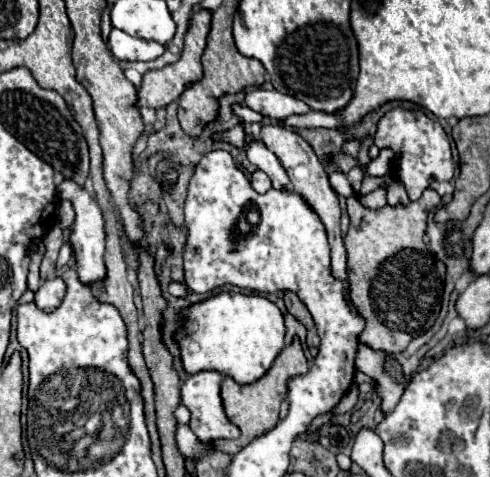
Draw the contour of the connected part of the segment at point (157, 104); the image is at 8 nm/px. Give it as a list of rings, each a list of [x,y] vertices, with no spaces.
[[[200,10],[192,22],[192,26],[186,32],[186,40],[184,40],[184,50],[180,54],[180,60],[174,64],[166,64],[160,70],[150,70],[142,76],[142,84],[138,86],[138,100],[136,100],[136,108],[162,108],[168,106],[170,102],[178,100],[178,96],[184,92],[184,88],[196,80],[202,78],[202,64],[200,64],[200,56],[206,48],[206,36],[210,32],[210,12],[208,10]]]

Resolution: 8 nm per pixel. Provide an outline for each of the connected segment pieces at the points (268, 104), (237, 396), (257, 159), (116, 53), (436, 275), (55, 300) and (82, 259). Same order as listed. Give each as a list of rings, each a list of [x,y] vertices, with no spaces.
[[[264,88],[246,92],[244,104],[272,120],[284,120],[292,114],[310,112],[310,108],[302,100],[296,100],[294,96],[288,96],[288,94],[282,94],[276,90],[264,90]]]
[[[294,338],[290,346],[284,346],[284,350],[278,354],[278,358],[274,360],[272,368],[256,382],[252,384],[236,384],[230,376],[224,378],[222,382],[222,402],[226,408],[226,416],[230,418],[232,424],[236,424],[240,428],[240,438],[234,440],[236,446],[228,446],[226,440],[216,444],[216,450],[228,452],[228,454],[236,454],[240,448],[248,446],[254,438],[262,436],[264,432],[272,430],[278,424],[278,410],[280,410],[280,402],[286,398],[286,382],[288,378],[296,376],[296,374],[306,374],[308,372],[308,362],[304,356],[304,350],[300,346],[300,340]]]
[[[250,142],[246,156],[252,164],[256,164],[256,168],[260,168],[262,172],[268,174],[268,178],[272,180],[274,188],[282,188],[282,186],[290,186],[288,174],[282,168],[280,160],[276,158],[274,152],[270,152],[262,142]]]
[[[112,28],[112,32],[110,32],[108,46],[110,46],[110,52],[116,60],[128,60],[128,62],[156,60],[164,52],[162,44],[134,38],[134,36],[130,36],[122,30],[116,30],[116,28]]]
[[[430,188],[416,202],[380,210],[362,206],[356,196],[348,198],[350,230],[344,246],[348,252],[350,300],[366,320],[360,342],[372,350],[388,354],[406,350],[408,342],[430,330],[438,312],[448,306],[454,282],[446,282],[444,264],[424,244],[428,212],[438,204],[440,196]]]
[[[56,276],[56,278],[46,280],[46,282],[38,288],[38,292],[36,292],[36,296],[34,296],[34,302],[36,302],[36,306],[42,308],[44,312],[50,312],[50,310],[54,310],[54,308],[62,302],[64,294],[66,294],[66,284],[64,284],[64,280],[62,280],[60,276]]]
[[[64,180],[58,186],[58,196],[70,200],[74,204],[74,210],[76,210],[76,222],[74,222],[74,228],[72,228],[72,234],[70,234],[70,242],[72,242],[72,248],[74,248],[74,270],[78,274],[78,280],[82,284],[88,284],[88,286],[92,286],[96,282],[102,282],[104,276],[106,276],[106,264],[104,264],[104,240],[106,240],[106,234],[104,234],[102,212],[98,208],[96,200],[90,198],[88,192],[82,186],[78,186],[76,182],[72,182],[72,180]]]

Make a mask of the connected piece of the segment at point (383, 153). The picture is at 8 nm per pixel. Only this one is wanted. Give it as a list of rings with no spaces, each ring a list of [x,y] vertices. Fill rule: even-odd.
[[[388,148],[380,150],[380,156],[366,166],[366,176],[386,176],[392,170],[392,164],[390,164],[392,158],[394,158],[392,150]]]

